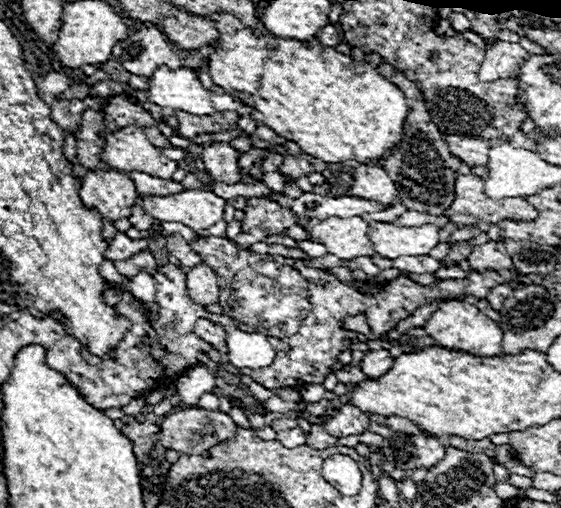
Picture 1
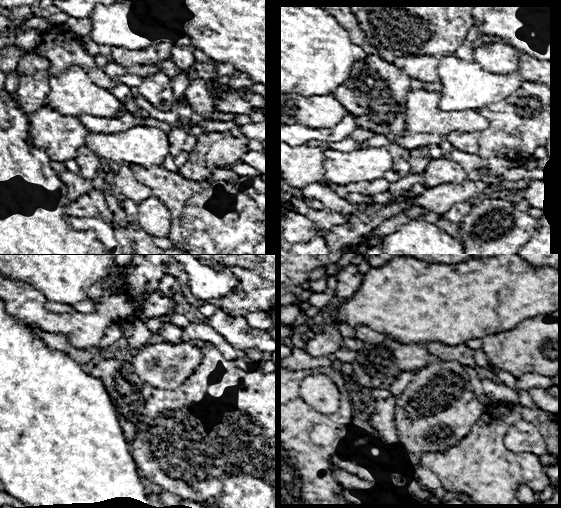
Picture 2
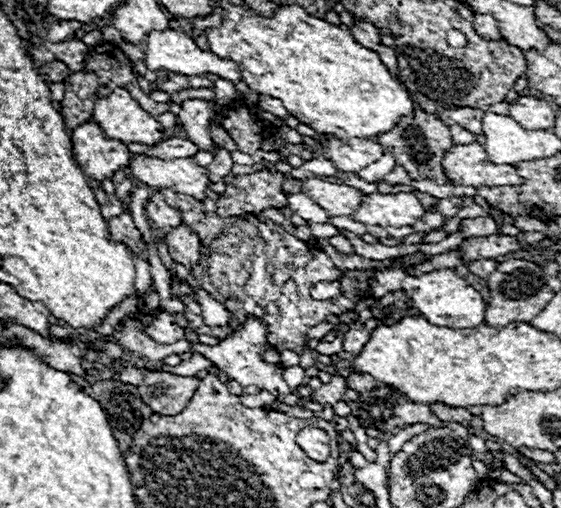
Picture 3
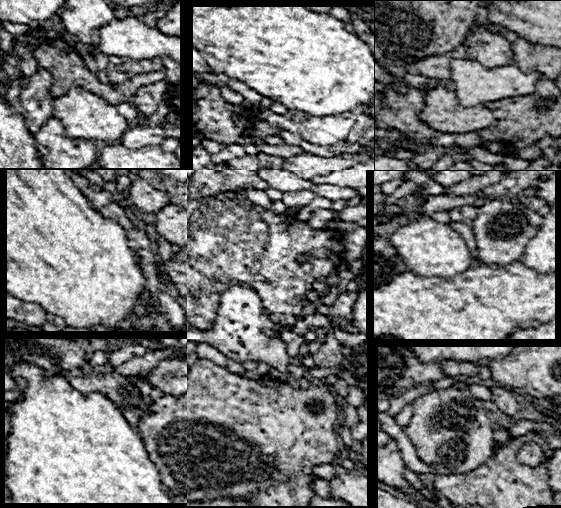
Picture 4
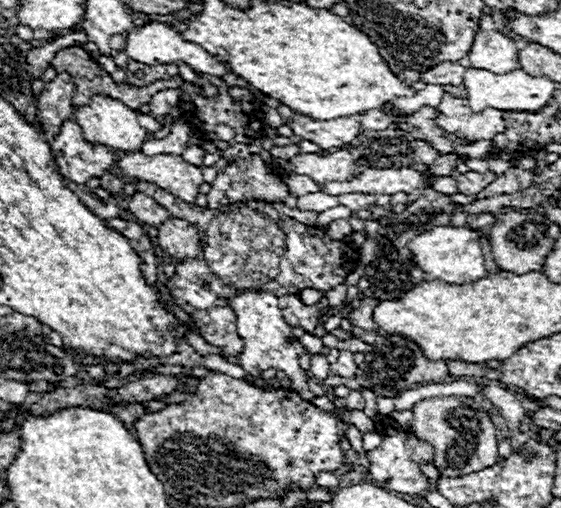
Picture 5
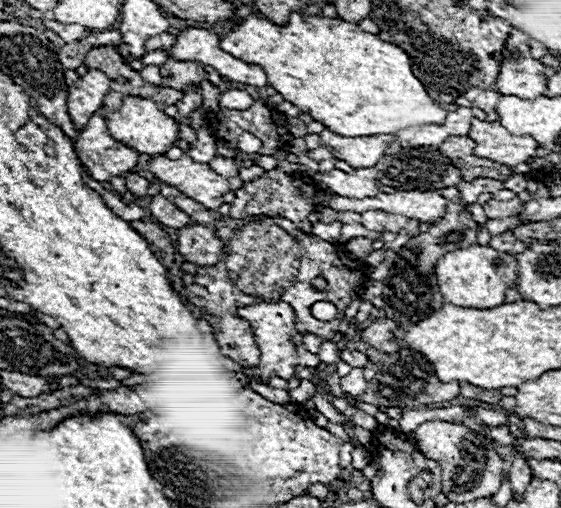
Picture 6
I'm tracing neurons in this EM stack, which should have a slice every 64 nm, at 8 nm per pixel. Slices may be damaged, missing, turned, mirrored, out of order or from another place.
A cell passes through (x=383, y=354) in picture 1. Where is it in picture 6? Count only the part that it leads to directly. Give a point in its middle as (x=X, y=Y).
(x=378, y=335)

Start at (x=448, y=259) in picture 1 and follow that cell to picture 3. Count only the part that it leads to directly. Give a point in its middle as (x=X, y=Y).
(x=449, y=207)

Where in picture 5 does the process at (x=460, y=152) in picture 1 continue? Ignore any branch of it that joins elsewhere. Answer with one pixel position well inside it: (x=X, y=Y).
(x=448, y=75)

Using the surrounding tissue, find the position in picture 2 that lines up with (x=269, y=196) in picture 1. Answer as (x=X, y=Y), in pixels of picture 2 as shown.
(x=212, y=125)

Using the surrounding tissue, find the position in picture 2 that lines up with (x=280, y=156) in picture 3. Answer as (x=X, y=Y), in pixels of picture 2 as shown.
(x=242, y=117)

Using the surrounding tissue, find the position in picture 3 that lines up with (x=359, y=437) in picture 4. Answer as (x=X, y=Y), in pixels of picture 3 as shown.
(x=351, y=479)

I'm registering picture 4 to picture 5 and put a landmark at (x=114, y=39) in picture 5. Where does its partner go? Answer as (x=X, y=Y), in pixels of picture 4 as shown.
(x=96, y=32)

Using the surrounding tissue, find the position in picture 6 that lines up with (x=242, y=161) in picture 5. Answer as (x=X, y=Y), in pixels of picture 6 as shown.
(x=266, y=172)

